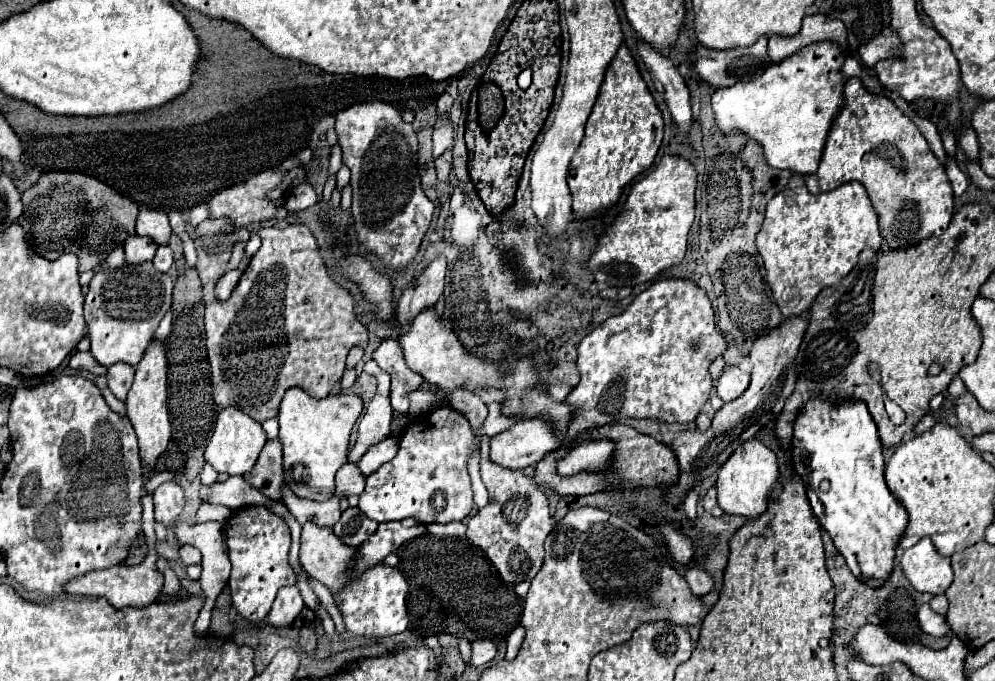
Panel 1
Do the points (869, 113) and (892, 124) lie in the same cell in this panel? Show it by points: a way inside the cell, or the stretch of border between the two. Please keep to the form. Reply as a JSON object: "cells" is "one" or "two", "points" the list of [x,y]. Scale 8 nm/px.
{"cells":"one","points":[[880,125]]}

